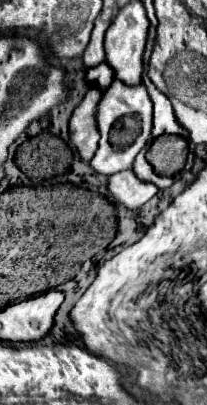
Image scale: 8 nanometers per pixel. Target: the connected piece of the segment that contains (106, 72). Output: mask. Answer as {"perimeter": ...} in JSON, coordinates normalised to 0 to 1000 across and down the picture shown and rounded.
{"perimeter":[[[502,151],[502,156],[483,156],[483,160],[464,160],[464,165],[435,165],[425,170],[425,180],[415,180],[415,195],[444,205],[464,205],[464,215],[483,215],[483,220],[522,220],[522,210],[541,205],[541,195],[551,195],[551,185],[541,185],[541,165]]]}

